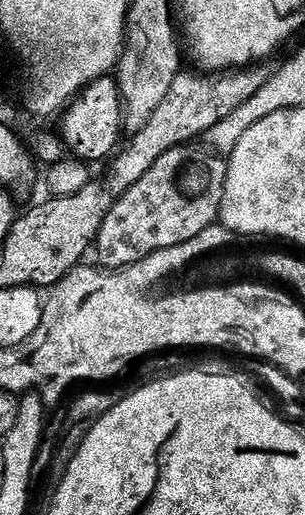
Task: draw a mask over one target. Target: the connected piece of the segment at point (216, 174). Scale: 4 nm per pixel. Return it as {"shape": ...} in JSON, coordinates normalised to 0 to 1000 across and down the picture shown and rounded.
{"shape":[[[646,282],[561,289],[403,384],[374,392],[311,474],[315,509],[341,524],[407,526],[469,507],[469,499],[495,499],[495,491],[652,460],[666,445],[715,431],[751,328],[721,299],[685,293],[656,293]]]}

